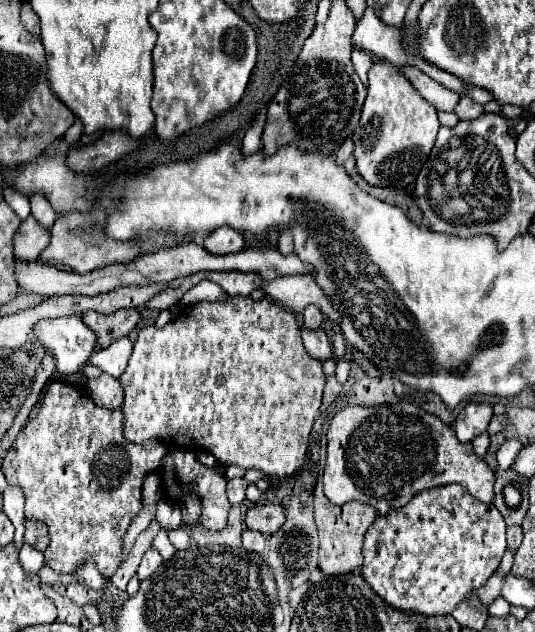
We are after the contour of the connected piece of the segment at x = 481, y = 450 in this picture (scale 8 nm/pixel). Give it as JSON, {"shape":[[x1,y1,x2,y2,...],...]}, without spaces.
{"shape":[[487,432,477,436,474,438,474,441,472,441,473,444,473,448,475,453,483,458,489,448,490,445,490,439,489,439,489,435,487,434]]}

